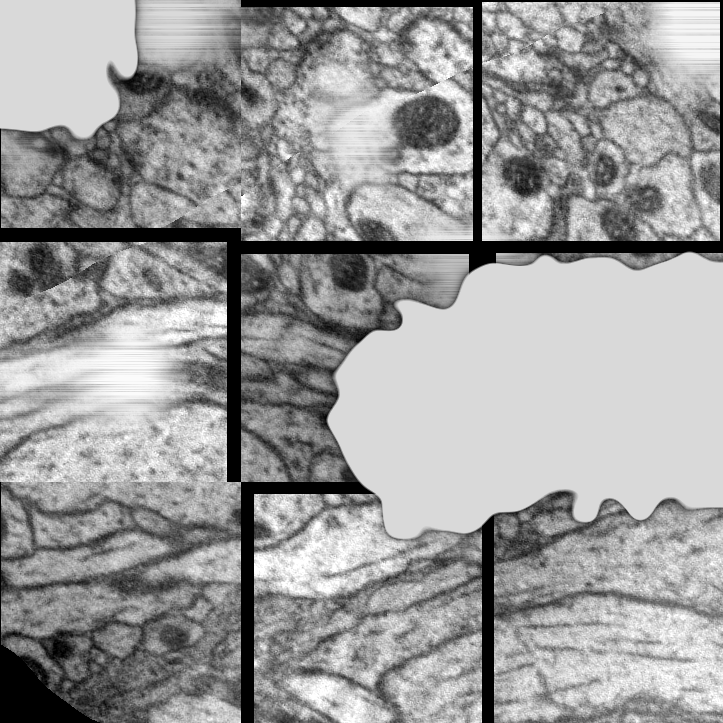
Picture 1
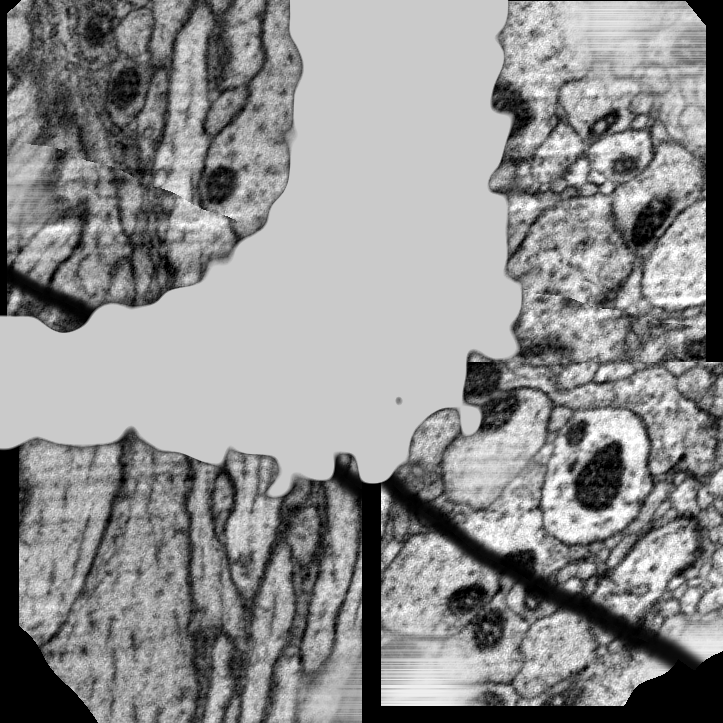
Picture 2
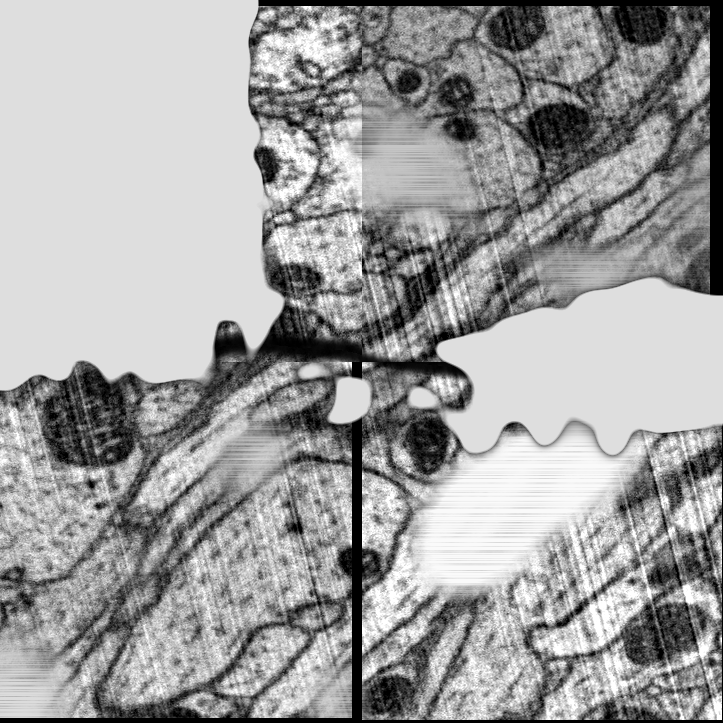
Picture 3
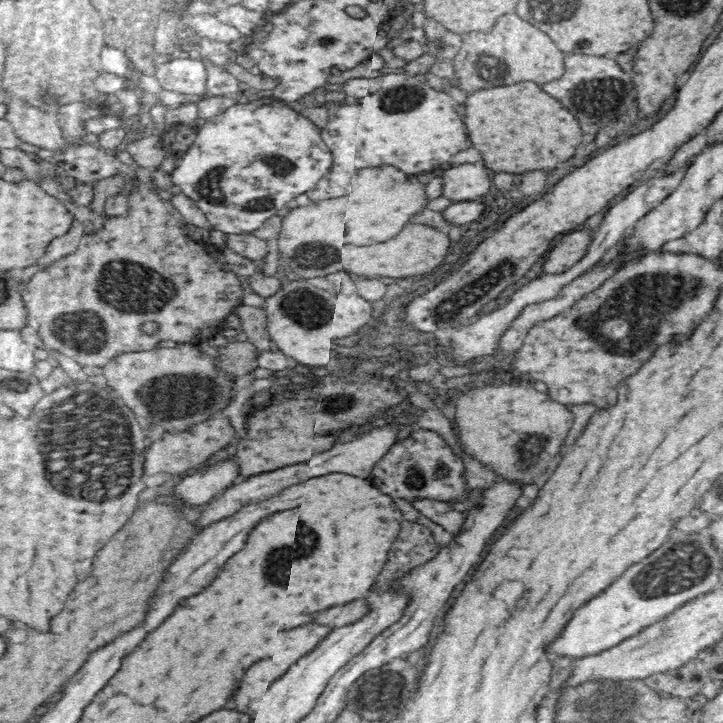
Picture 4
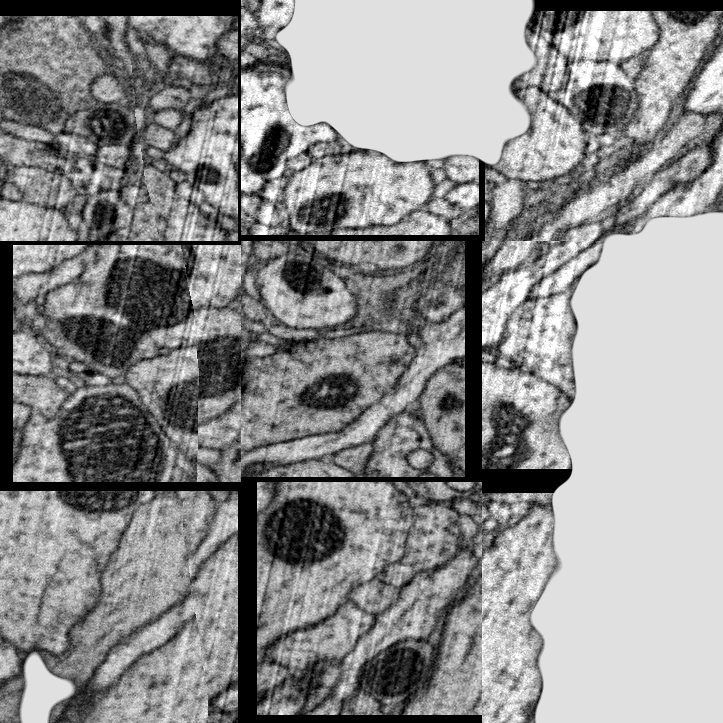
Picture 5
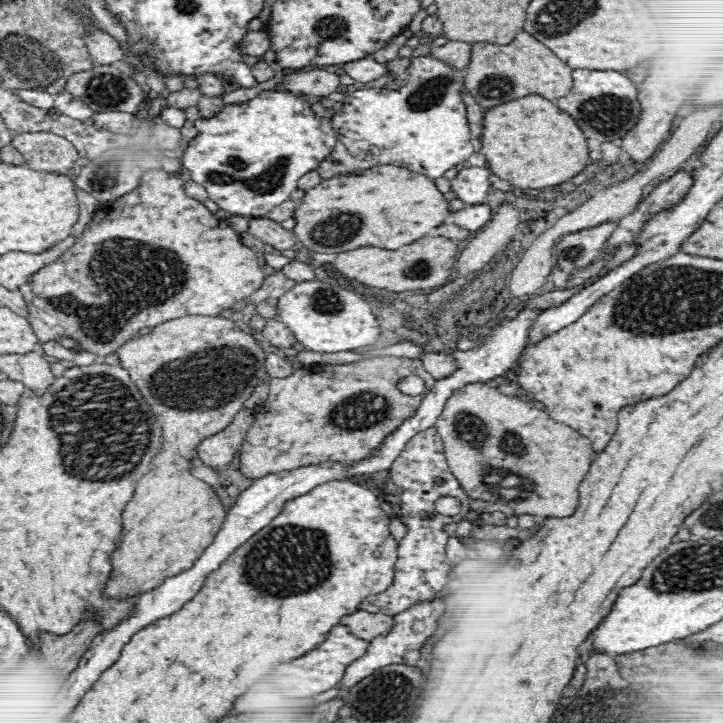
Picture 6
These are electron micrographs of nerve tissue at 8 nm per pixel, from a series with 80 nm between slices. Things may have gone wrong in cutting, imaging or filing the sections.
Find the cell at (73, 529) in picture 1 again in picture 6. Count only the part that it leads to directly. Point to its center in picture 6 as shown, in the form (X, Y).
(310, 675)

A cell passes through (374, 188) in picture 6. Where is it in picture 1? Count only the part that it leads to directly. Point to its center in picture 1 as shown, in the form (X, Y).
(415, 235)

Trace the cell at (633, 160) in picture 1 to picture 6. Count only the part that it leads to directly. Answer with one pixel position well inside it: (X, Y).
(476, 6)

